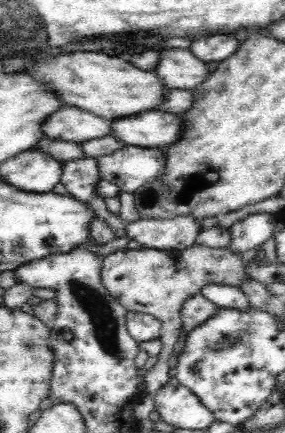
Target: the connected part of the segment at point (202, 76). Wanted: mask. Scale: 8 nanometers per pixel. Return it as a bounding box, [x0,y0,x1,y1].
[153,48,211,91]

